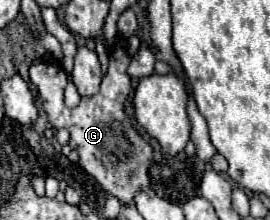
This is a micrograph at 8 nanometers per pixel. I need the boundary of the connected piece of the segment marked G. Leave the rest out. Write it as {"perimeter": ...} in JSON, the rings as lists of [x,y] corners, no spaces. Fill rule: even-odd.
{"perimeter":[[[118,42],[110,50],[110,66],[108,74],[102,78],[100,92],[92,98],[82,98],[76,108],[68,108],[64,104],[68,76],[60,64],[40,62],[30,66],[30,84],[38,92],[38,102],[46,112],[48,122],[54,128],[66,128],[70,132],[70,148],[78,152],[80,166],[100,182],[106,194],[116,196],[122,204],[134,202],[130,200],[130,196],[134,196],[134,188],[148,188],[148,170],[152,164],[152,146],[134,128],[134,120],[130,120],[124,112],[124,102],[130,94],[130,76],[126,72],[128,64],[130,56],[126,54],[124,42]]]}

